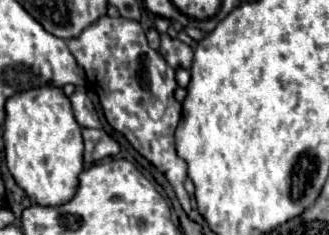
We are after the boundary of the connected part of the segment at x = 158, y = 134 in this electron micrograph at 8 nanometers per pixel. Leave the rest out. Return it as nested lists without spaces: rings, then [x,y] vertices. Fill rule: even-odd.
[[[101,16],[97,22],[89,24],[77,38],[67,40],[67,44],[77,64],[85,70],[87,86],[97,92],[103,114],[111,128],[123,134],[143,158],[147,158],[159,172],[165,174],[183,210],[189,214],[191,200],[183,188],[187,168],[175,152],[173,138],[175,128],[181,120],[181,104],[173,96],[177,88],[175,70],[157,50],[149,48],[141,24],[121,16]]]

